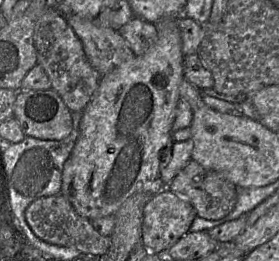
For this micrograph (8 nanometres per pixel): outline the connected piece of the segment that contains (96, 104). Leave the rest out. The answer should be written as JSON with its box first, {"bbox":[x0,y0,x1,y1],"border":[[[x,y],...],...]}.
{"bbox":[61,18,184,220],"border":[[[177,18],[162,19],[155,25],[157,41],[146,53],[123,62],[100,77],[96,91],[82,111],[76,143],[63,164],[61,194],[79,215],[89,220],[114,215],[135,193],[155,195],[164,188],[159,170],[160,158],[169,142],[180,99],[184,55]]]}

